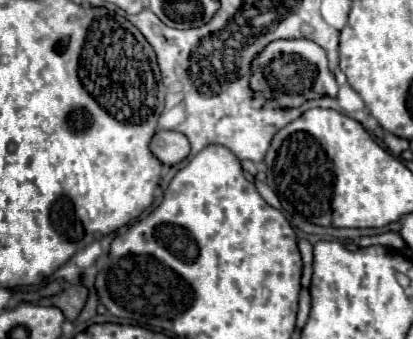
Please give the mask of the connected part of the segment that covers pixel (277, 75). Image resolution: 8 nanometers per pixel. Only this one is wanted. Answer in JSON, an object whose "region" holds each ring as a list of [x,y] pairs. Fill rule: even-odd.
{"region":[[[274,40],[254,58],[252,62],[252,74],[250,74],[250,88],[258,92],[266,100],[274,100],[278,108],[298,108],[310,98],[316,96],[336,96],[338,84],[334,74],[328,68],[326,52],[322,46],[318,46],[312,40]],[[306,64],[314,68],[314,76],[310,82],[306,82]]]}

